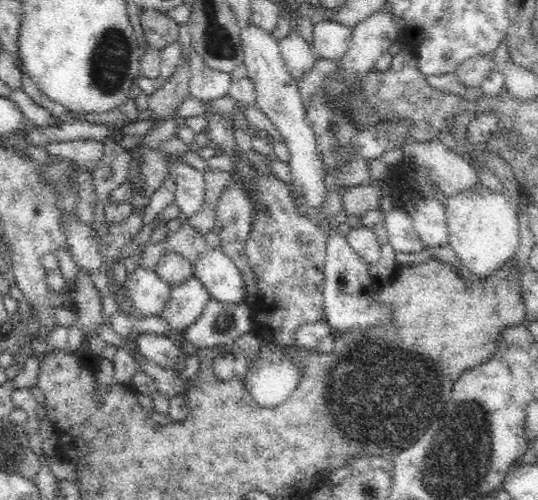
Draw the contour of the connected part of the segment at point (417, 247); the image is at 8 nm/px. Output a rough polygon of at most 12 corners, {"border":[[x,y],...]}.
{"border":[[385,212],[391,253],[419,253],[424,247],[413,230],[410,212]]}

